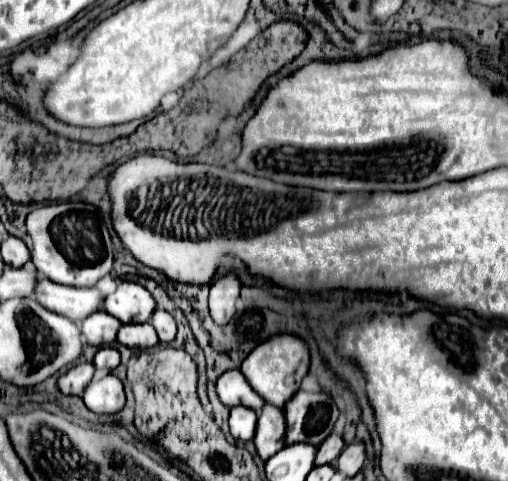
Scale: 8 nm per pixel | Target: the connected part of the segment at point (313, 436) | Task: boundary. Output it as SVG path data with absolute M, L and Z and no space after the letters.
M298 390L284 406L286 414L286 446L308 442L320 446L338 420L338 408L322 392Z

